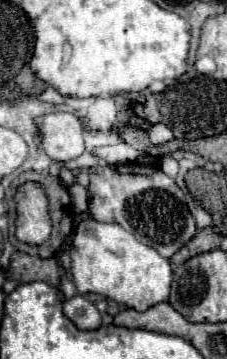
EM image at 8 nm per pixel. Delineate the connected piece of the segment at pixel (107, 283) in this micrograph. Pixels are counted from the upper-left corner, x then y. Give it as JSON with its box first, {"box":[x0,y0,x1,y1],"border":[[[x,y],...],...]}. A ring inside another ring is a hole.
{"box":[71,220,171,312],"border":[[[81,220],[71,240],[71,276],[79,294],[101,294],[139,312],[165,302],[171,288],[169,260],[153,248],[141,244],[131,232],[119,224],[101,224],[97,220]]]}

